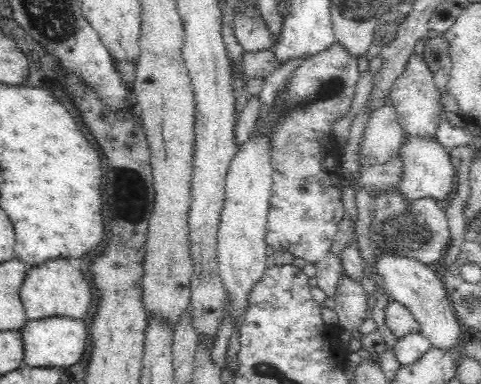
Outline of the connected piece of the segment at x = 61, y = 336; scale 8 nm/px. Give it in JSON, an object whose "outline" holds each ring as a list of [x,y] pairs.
{"outline":[[[49,316],[46,319],[27,320],[21,328],[23,339],[23,364],[31,367],[68,368],[79,362],[85,352],[85,340],[88,329],[85,321],[72,319],[67,316]]]}

